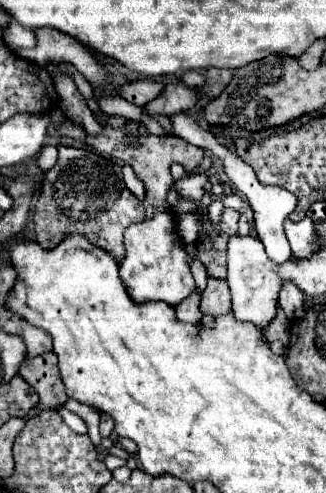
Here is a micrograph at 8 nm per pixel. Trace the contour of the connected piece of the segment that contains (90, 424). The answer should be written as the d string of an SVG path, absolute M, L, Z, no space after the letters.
M69 399L69 401L65 403L65 407L67 407L71 413L79 415L79 417L86 422L87 433L89 437L91 437L91 441L93 441L95 445L99 445L99 443L101 443L101 435L99 435L99 411L97 411L97 409L89 409L87 405L81 405L79 401L73 401L73 399Z

